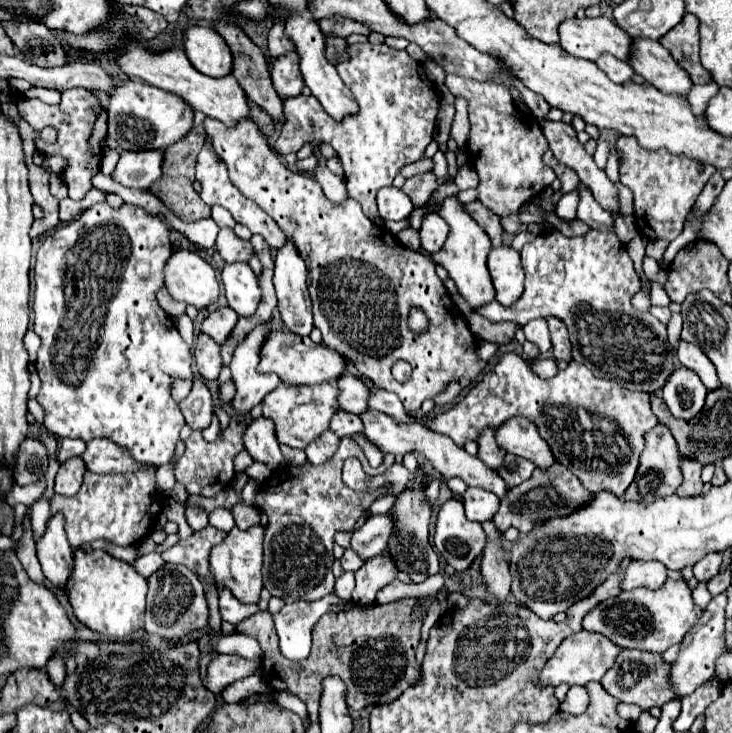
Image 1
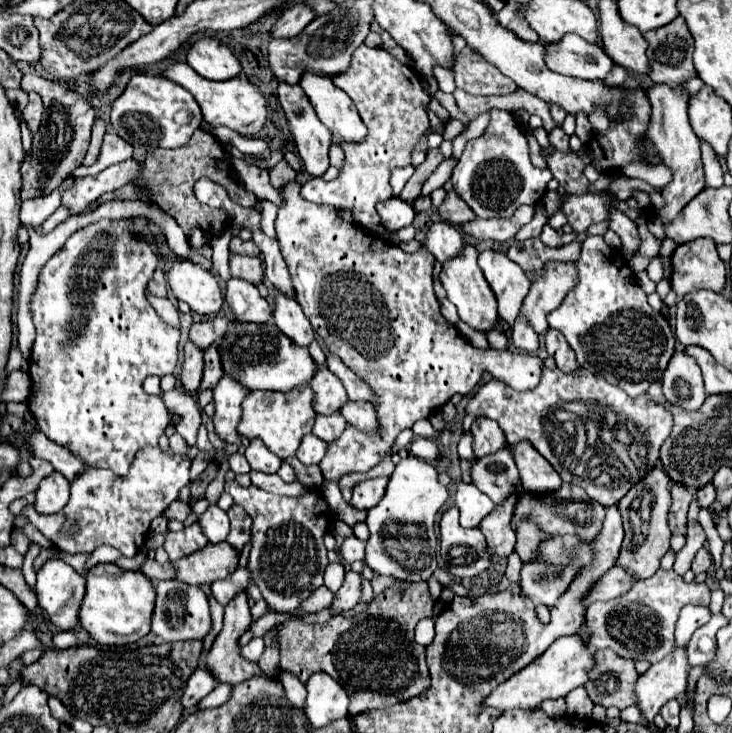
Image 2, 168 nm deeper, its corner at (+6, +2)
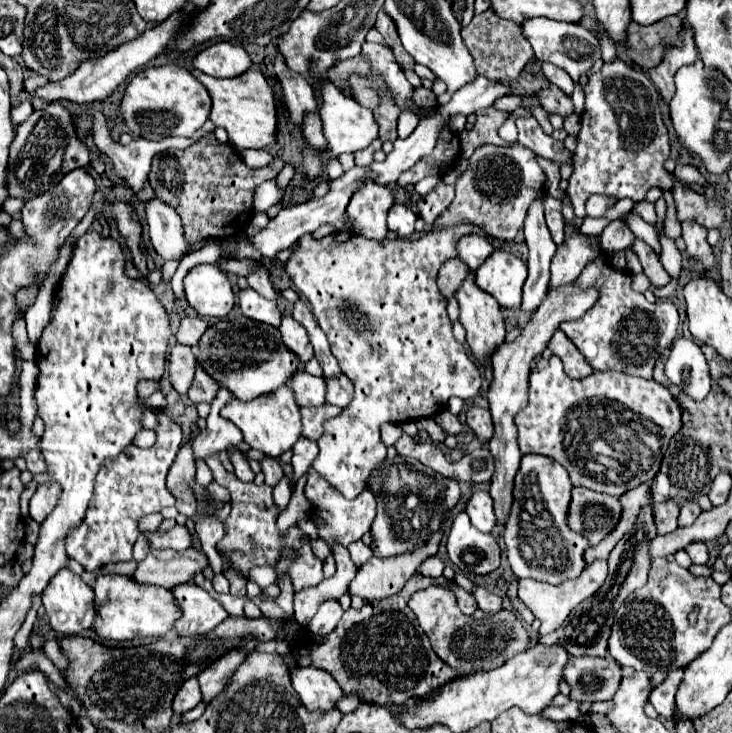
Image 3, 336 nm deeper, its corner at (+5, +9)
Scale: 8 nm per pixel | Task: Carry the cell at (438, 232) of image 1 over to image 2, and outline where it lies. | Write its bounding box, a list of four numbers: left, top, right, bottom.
[425,222,467,262]

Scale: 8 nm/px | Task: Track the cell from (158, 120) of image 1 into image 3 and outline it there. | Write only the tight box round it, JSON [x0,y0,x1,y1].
[120,65,210,141]

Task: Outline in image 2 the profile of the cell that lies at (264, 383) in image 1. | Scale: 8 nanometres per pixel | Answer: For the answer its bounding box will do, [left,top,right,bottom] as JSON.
[213,376,247,444]

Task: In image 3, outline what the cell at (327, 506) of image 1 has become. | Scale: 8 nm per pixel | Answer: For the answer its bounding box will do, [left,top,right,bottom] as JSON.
[206,453,324,593]

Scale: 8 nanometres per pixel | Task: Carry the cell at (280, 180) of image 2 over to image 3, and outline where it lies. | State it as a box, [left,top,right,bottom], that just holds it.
[150,137,284,241]

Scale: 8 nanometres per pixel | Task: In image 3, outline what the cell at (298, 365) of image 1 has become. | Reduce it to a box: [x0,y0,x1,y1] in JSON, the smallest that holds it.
[196,317,300,401]

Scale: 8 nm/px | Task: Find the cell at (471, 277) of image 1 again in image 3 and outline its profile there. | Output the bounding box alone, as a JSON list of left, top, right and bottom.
[454,271,506,365]

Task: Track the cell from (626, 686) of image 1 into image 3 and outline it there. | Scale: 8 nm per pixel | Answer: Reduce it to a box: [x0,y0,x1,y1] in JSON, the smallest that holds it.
[564,657,622,701]

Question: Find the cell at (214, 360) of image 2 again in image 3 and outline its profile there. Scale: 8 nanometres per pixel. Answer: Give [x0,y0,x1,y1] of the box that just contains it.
[188,365,220,403]

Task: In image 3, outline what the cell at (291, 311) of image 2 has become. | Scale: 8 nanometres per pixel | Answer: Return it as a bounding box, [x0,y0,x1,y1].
[278,313,312,363]

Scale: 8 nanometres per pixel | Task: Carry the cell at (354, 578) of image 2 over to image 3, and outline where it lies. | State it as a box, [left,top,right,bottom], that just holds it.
[308,599,344,635]

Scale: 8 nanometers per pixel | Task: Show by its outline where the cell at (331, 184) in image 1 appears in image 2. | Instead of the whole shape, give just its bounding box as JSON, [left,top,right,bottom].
[277,82,331,176]

